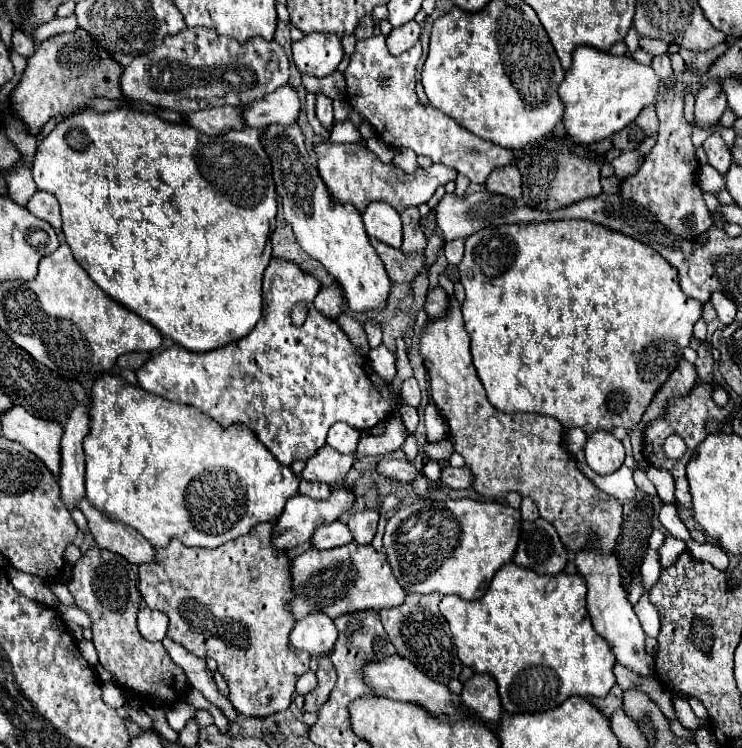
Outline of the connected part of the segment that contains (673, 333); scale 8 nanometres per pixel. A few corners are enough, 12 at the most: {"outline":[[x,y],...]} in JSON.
{"outline":[[590,221],[458,265],[488,401],[628,433],[702,305]]}

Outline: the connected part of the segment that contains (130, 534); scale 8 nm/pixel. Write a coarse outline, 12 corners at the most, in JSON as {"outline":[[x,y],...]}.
{"outline":[[86,499],[80,511],[102,549],[134,565],[156,561],[140,533],[106,519]]}

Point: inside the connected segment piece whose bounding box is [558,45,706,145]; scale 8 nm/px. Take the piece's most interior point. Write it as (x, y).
(603, 93)

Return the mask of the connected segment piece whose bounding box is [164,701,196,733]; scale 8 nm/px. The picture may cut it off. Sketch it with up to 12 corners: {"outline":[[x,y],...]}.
{"outline":[[184,701],[164,709],[168,725],[182,731],[194,717],[194,707]]}

